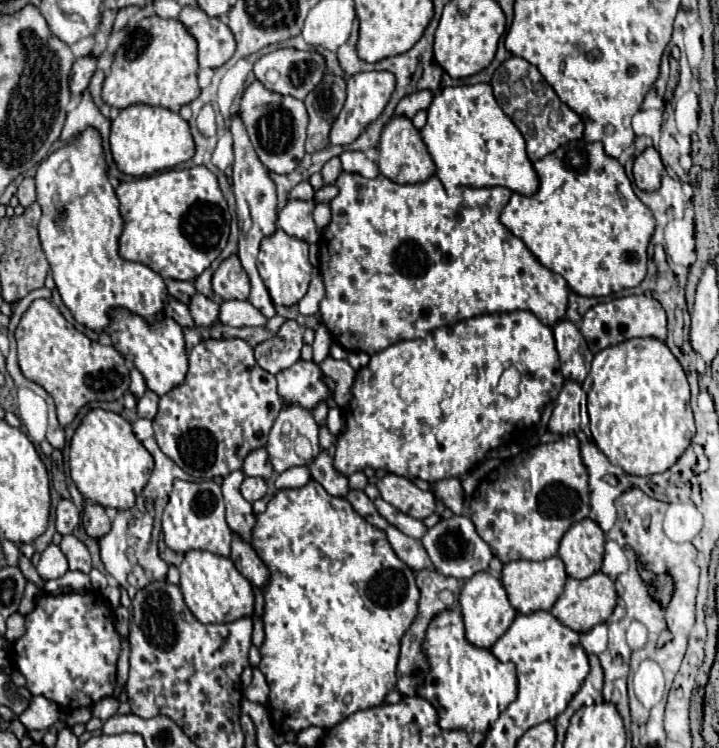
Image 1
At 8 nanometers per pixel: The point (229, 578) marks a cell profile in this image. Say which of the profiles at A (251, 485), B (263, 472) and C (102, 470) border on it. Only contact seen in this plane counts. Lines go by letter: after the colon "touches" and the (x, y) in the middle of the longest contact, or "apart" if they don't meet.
A: apart
B: apart
C: apart

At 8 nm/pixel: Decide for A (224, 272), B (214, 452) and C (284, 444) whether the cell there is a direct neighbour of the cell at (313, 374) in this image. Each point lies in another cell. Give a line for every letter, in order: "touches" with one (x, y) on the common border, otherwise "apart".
A: apart
B: touches (277, 387)
C: touches (298, 403)

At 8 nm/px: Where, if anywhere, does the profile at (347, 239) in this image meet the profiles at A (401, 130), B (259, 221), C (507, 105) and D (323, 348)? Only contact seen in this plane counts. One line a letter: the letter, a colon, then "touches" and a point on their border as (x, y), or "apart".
A: touches (405, 183)
B: apart
C: apart
D: touches (329, 332)

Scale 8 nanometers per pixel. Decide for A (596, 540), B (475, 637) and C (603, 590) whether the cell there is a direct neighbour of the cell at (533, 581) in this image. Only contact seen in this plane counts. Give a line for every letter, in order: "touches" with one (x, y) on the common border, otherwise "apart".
A: touches (563, 565)
B: touches (507, 593)
C: touches (560, 595)

